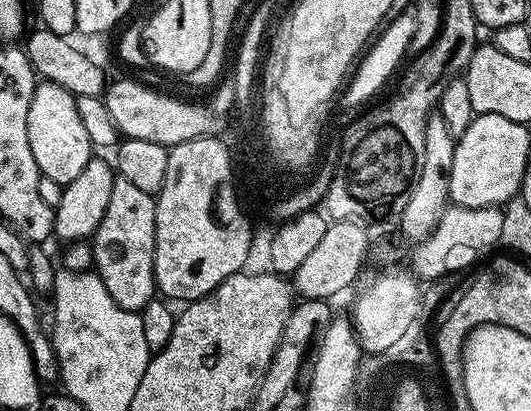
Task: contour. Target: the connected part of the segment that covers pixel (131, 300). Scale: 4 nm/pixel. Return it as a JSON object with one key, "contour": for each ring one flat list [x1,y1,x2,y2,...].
{"contour":[[119,178,114,182,114,190,110,190,110,206,106,206,106,214,98,226,98,230,90,237,92,246,92,263,94,272,105,283,111,298,126,311,141,313,146,305,157,295,156,275,154,274,154,250,156,249,156,198,146,190,138,190,138,186]]}

